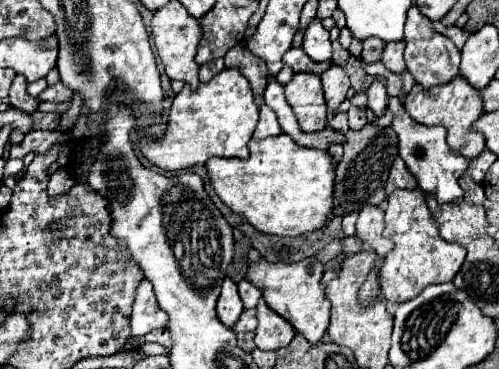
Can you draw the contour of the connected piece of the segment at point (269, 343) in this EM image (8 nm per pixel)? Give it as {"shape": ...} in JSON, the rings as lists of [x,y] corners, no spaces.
{"shape":[[[264,300],[258,302],[256,306],[256,316],[258,316],[258,328],[254,342],[260,350],[276,350],[282,346],[288,346],[290,340],[294,338],[294,326],[278,316],[274,310],[266,306]]]}

